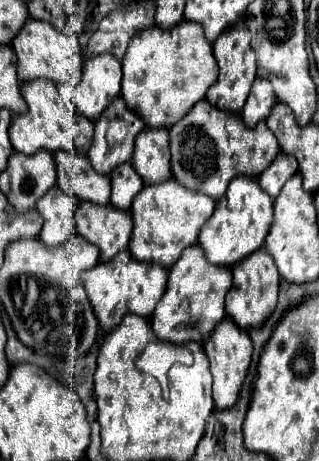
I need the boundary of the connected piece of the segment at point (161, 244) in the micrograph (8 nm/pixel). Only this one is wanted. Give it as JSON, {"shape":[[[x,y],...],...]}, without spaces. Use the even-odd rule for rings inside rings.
{"shape":[[[174,178],[162,184],[148,184],[132,202],[134,232],[130,240],[130,254],[142,262],[156,262],[164,268],[172,266],[180,258],[182,250],[196,244],[200,228],[214,212],[214,202],[206,194],[196,194],[180,186]]]}

